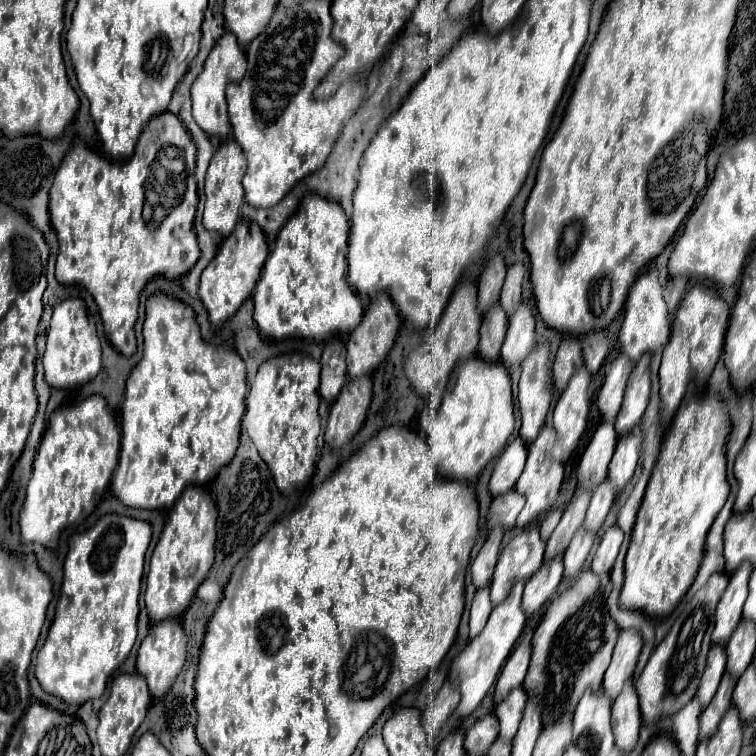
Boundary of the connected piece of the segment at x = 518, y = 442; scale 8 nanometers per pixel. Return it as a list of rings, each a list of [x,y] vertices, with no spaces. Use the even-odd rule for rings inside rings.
[[[515,438],[513,442],[507,444],[507,448],[503,450],[503,454],[499,456],[495,468],[493,468],[493,476],[489,482],[489,492],[493,496],[505,494],[507,490],[511,490],[519,478],[519,474],[523,472],[527,460],[527,446],[521,438]]]

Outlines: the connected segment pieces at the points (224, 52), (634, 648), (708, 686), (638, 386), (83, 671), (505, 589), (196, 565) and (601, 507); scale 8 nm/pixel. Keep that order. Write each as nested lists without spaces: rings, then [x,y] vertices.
[[[225,32],[213,52],[209,54],[203,72],[197,76],[197,80],[191,86],[191,98],[193,98],[193,116],[197,124],[209,134],[219,140],[229,140],[231,136],[231,122],[227,116],[227,102],[225,102],[225,88],[229,82],[241,82],[247,70],[247,60],[243,48],[237,44],[237,38],[231,32]]]
[[[621,630],[619,632],[613,660],[603,678],[603,690],[609,700],[615,700],[619,696],[625,680],[629,680],[633,676],[641,646],[643,646],[643,640],[637,630]]]
[[[713,644],[711,650],[709,650],[709,656],[707,656],[707,668],[701,676],[701,684],[699,684],[699,690],[697,690],[697,698],[699,698],[703,708],[709,706],[711,698],[717,692],[717,686],[719,686],[721,676],[725,672],[725,662],[727,662],[725,660],[725,646]]]
[[[645,354],[633,368],[633,376],[629,376],[629,384],[625,390],[625,400],[621,406],[621,412],[615,420],[615,428],[617,434],[629,434],[635,424],[641,420],[645,408],[647,408],[647,400],[649,400],[649,388],[651,388],[651,380],[649,380],[649,354]]]
[[[105,514],[93,528],[83,534],[75,534],[69,540],[69,552],[65,558],[65,576],[61,586],[61,598],[57,604],[55,620],[49,628],[49,636],[43,648],[37,652],[35,676],[41,688],[67,704],[83,704],[93,698],[101,698],[111,674],[127,660],[137,638],[139,616],[139,588],[145,566],[145,552],[151,542],[151,524],[119,514]]]
[[[531,524],[505,546],[491,580],[491,602],[495,606],[507,598],[517,580],[527,580],[541,568],[543,552],[545,544],[539,538],[537,524]]]
[[[189,486],[173,506],[161,538],[153,550],[151,570],[147,576],[145,606],[153,622],[167,618],[181,618],[191,606],[197,588],[207,578],[209,568],[213,566],[215,552],[215,530],[217,524],[217,506],[211,496],[201,486]]]
[[[605,480],[591,496],[591,504],[589,504],[589,510],[587,510],[587,518],[585,518],[585,528],[589,528],[593,534],[601,528],[605,516],[609,514],[611,506],[613,506],[613,500],[615,500],[615,490],[613,486],[609,484],[609,480]]]

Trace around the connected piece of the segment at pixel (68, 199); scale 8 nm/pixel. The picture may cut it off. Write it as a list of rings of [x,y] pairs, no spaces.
[[[163,112],[149,120],[147,128],[137,140],[137,148],[131,158],[121,158],[113,162],[109,158],[97,156],[81,142],[75,142],[55,174],[49,200],[49,218],[59,240],[59,254],[55,264],[57,280],[61,284],[79,282],[87,288],[87,292],[95,298],[99,306],[109,342],[123,356],[133,356],[137,352],[135,322],[139,296],[147,282],[157,274],[163,274],[165,266],[167,280],[177,280],[185,276],[199,258],[197,236],[193,230],[199,198],[193,172],[195,144],[181,120],[171,112]]]

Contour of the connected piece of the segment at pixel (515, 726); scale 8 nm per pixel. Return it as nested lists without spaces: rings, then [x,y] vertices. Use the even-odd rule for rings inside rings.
[[[515,688],[495,710],[495,716],[499,718],[501,724],[501,732],[499,738],[505,742],[513,742],[517,730],[519,730],[519,722],[523,718],[523,710],[525,710],[525,702],[527,702],[527,694],[523,688]]]

